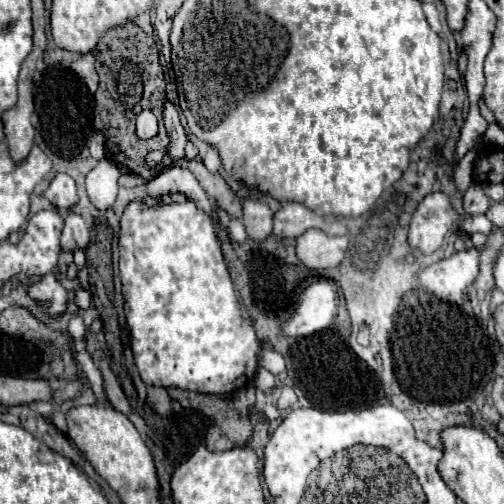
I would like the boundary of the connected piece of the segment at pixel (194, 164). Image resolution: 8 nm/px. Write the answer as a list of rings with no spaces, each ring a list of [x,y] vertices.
[[[182,159],[178,161],[180,165],[188,167],[194,177],[200,181],[202,189],[208,193],[208,197],[212,201],[218,203],[218,207],[222,211],[226,211],[226,215],[230,217],[240,217],[242,213],[242,205],[240,205],[240,199],[236,197],[236,193],[228,187],[228,183],[222,179],[220,173],[210,173],[206,169],[206,165],[202,161],[196,161],[196,159]]]

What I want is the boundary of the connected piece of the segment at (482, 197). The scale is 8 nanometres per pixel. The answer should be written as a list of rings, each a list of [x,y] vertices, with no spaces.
[[[472,183],[468,191],[464,193],[464,211],[466,213],[486,213],[488,207],[490,207],[490,199],[486,197],[486,193],[482,191],[478,183]]]

